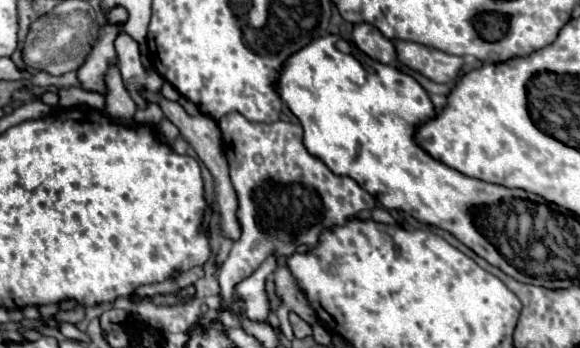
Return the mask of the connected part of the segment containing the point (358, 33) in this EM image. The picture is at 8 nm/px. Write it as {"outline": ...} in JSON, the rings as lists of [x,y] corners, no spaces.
{"outline":[[[368,23],[356,25],[352,31],[352,41],[370,59],[386,63],[386,65],[396,65],[394,43],[390,39],[382,37],[382,33],[378,33],[378,29],[374,29],[374,25],[368,25]]]}

